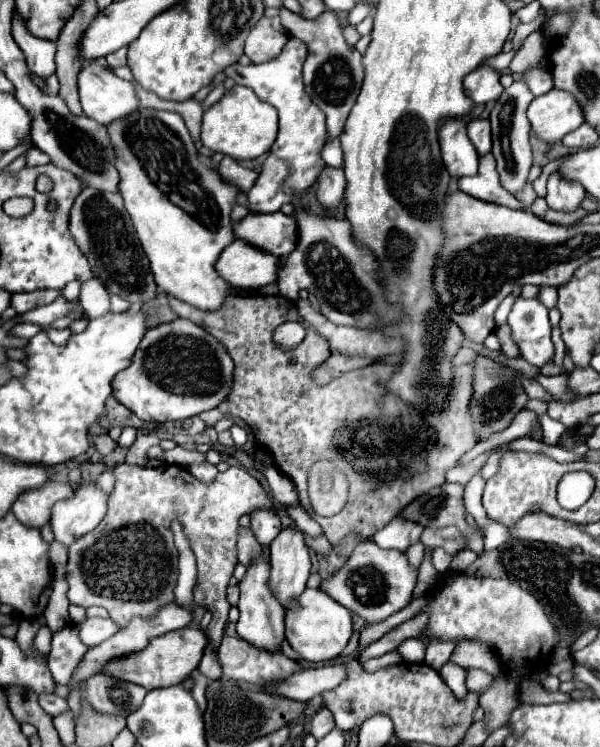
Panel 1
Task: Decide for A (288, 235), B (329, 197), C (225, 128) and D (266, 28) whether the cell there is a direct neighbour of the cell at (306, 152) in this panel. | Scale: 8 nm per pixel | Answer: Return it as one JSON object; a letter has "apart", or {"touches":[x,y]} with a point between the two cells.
{"A":{"touches":[264,212]},"B":{"touches":[320,172]},"C":{"touches":[266,103]},"D":{"touches":[273,57]}}

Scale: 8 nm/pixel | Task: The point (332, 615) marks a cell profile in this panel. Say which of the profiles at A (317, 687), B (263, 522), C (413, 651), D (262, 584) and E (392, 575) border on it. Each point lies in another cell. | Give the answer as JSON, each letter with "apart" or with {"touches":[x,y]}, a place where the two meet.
{"A":{"touches":[328,662]},"B":"apart","C":"apart","D":{"touches":[284,624]},"E":{"touches":[336,601]}}

